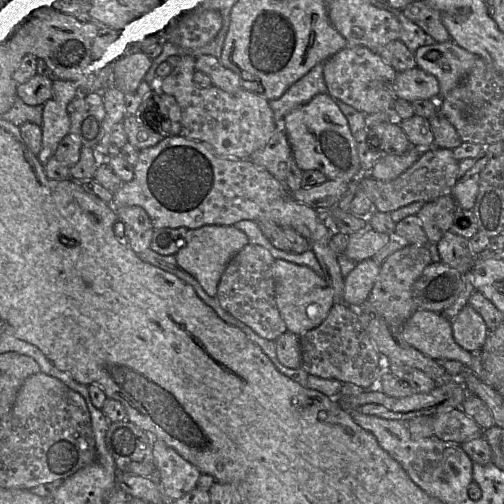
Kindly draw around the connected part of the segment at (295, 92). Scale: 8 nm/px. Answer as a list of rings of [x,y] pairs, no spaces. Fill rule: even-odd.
[[[319,62],[311,70],[295,82],[278,99],[270,100],[276,125],[281,125],[284,118],[294,109],[308,103],[314,96],[327,93],[323,76],[323,62]]]

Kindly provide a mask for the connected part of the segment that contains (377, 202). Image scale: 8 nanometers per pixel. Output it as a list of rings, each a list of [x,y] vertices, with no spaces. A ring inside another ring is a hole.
[[[430,147],[424,150],[418,160],[400,176],[391,181],[382,181],[372,176],[362,175],[360,188],[367,194],[373,204],[373,210],[391,213],[413,202],[432,202],[439,197],[451,195],[457,183],[458,161],[451,149]]]

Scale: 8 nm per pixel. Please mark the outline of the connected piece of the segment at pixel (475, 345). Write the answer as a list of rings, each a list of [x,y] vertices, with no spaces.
[[[470,305],[464,306],[451,321],[452,334],[463,349],[479,353],[485,343],[488,328],[482,316]]]

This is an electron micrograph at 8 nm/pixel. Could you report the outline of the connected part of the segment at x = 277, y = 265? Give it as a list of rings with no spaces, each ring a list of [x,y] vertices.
[[[274,259],[272,273],[276,305],[289,332],[301,336],[326,319],[334,304],[334,295],[324,275],[317,274],[307,266],[280,259]]]

